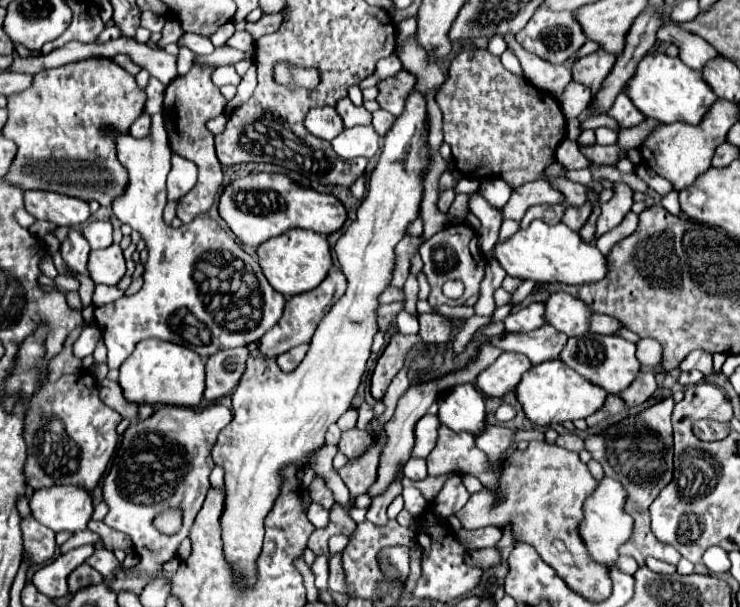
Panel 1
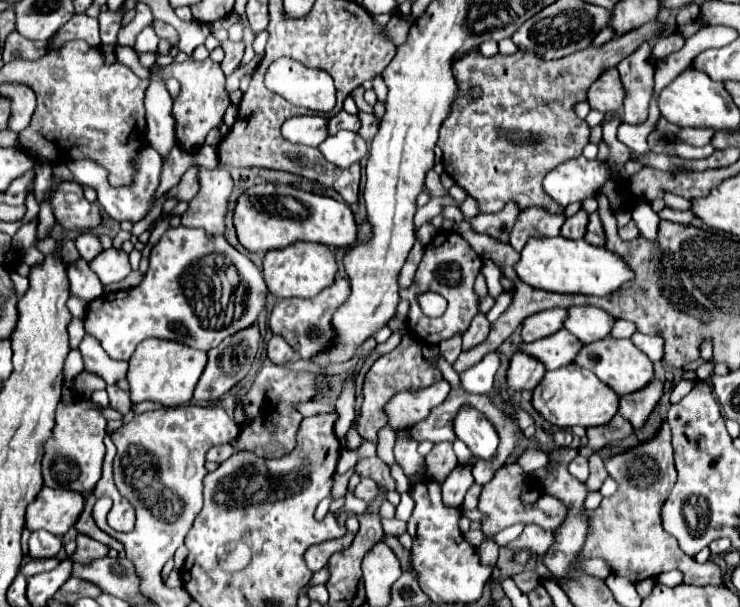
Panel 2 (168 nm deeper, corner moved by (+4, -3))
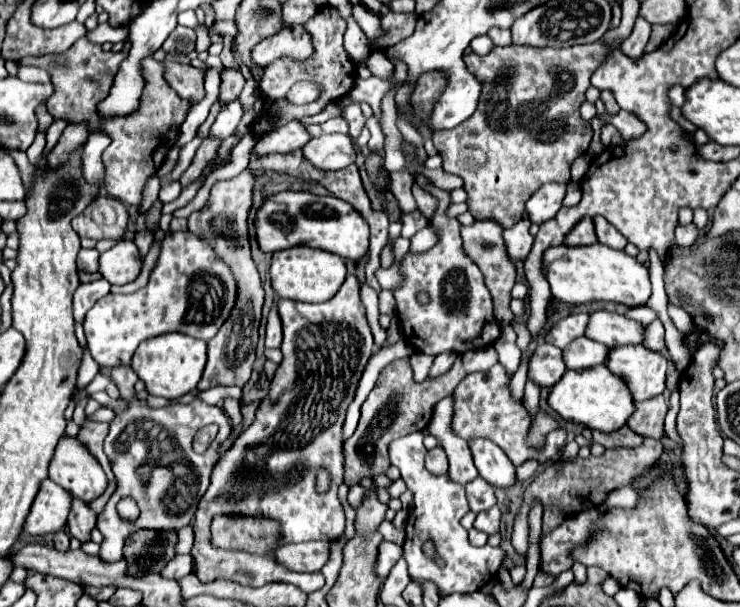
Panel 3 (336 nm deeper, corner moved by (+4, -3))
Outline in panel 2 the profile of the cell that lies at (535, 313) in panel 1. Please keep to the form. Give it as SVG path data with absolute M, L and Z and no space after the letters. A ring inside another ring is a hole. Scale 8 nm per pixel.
M558 308L558 310L544 310L540 314L534 314L534 316L526 318L524 328L522 328L524 342L534 342L534 340L556 334L558 330L564 328L566 314L568 314L566 310Z

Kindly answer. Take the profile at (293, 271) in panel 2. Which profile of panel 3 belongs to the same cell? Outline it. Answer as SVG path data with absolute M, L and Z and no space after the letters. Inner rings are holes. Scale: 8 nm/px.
M294 246L272 254L270 280L274 292L280 298L298 302L326 302L338 292L344 278L346 278L346 264L338 254L308 246Z

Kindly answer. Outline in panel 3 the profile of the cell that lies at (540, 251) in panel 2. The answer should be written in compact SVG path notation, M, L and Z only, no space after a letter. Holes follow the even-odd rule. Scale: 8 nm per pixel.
M604 244L590 246L554 246L544 254L546 280L550 284L552 296L566 304L590 304L590 302L614 302L628 308L644 306L652 294L648 268L638 264L636 258L628 256L624 250L614 250Z

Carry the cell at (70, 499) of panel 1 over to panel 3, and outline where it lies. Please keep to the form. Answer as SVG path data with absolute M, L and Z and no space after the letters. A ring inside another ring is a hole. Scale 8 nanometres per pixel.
M46 478L40 484L40 490L24 524L24 530L32 536L44 536L64 530L72 500L74 498L70 492L66 492L64 488Z

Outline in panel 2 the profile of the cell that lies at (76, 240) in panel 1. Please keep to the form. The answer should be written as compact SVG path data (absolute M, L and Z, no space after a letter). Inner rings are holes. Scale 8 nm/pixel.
M82 260L68 266L68 278L70 278L72 294L84 302L92 302L104 294L104 284L100 282L100 278L96 278L90 266Z

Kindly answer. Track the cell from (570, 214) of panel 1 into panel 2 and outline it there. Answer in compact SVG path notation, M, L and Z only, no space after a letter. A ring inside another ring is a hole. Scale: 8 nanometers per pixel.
M580 210L574 216L566 218L566 222L562 224L560 236L570 238L570 240L580 240L586 234L586 224L588 224L588 214L584 210Z

